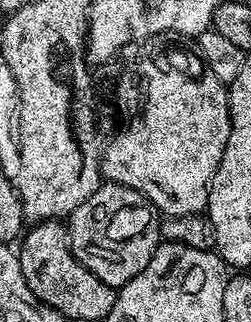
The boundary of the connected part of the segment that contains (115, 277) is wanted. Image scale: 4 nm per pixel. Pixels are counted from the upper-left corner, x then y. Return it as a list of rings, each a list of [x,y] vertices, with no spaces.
[[[105,181],[67,219],[68,247],[87,270],[113,288],[124,286],[150,264],[160,245],[162,218],[155,206],[134,188]]]

